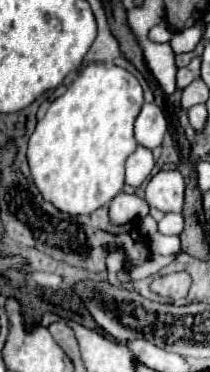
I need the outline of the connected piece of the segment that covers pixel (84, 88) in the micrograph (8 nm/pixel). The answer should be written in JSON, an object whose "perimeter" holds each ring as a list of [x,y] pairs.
{"perimeter":[[[90,64],[76,76],[72,86],[50,104],[46,116],[38,120],[36,130],[28,140],[26,156],[30,172],[34,184],[38,186],[46,202],[52,202],[54,206],[58,206],[58,210],[66,214],[78,216],[78,214],[92,214],[94,210],[106,206],[116,194],[122,192],[124,162],[138,146],[134,140],[134,120],[142,104],[144,98],[140,82],[120,66]]]}

